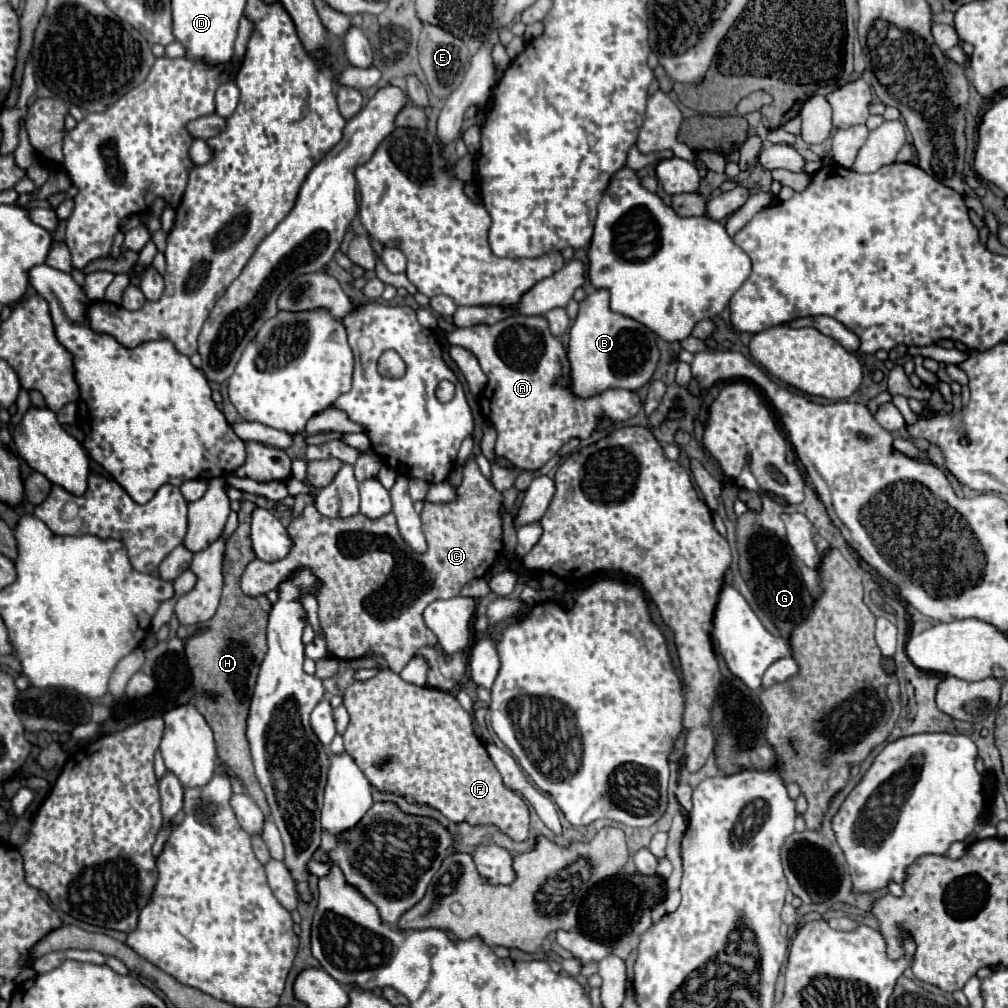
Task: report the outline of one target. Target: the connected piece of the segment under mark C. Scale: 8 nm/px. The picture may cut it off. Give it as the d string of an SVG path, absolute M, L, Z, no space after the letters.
M470 458L464 466L464 478L458 488L458 498L444 504L424 502L422 510L422 532L428 542L428 550L424 554L416 554L410 546L400 538L398 528L394 524L394 514L386 514L384 518L370 520L362 514L352 518L324 518L318 514L316 506L306 506L304 514L290 522L288 536L292 540L292 548L286 558L278 562L252 560L242 574L242 590L248 596L260 596L270 590L276 590L278 584L288 578L294 568L308 566L322 580L322 588L318 592L318 620L322 626L322 634L326 640L326 648L330 656L338 660L356 660L368 654L380 654L392 672L402 672L408 660L422 646L432 646L442 658L450 660L450 656L440 648L434 632L424 626L422 612L424 608L438 598L454 598L460 594L462 586L472 578L484 576L498 554L502 552L502 520L498 516L502 504L502 494L484 478L478 470L474 458Z

